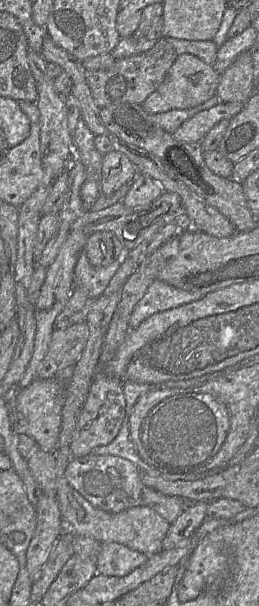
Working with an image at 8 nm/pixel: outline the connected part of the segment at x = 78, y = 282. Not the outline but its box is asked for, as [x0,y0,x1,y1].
[74,251,123,301]

